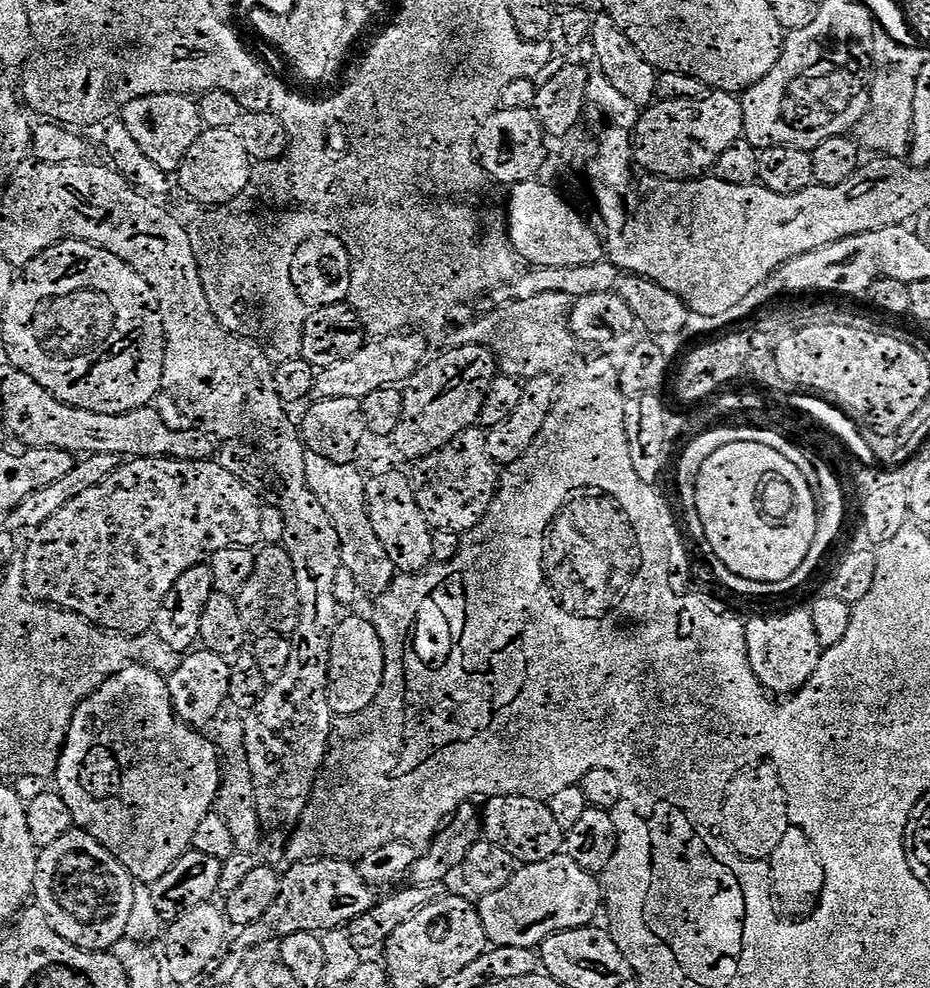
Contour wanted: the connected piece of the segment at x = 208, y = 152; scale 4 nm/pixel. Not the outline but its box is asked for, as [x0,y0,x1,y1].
[178,128,254,206]

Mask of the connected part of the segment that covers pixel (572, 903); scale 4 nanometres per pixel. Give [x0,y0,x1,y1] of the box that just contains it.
[478,854,605,949]

